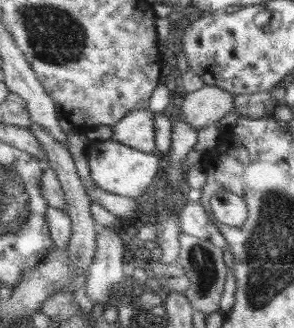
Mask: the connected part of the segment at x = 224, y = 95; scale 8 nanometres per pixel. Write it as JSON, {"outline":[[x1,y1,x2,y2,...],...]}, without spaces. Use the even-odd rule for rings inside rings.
{"outline":[[206,84,186,95,180,108,180,115,200,131,206,126,216,124,230,111,236,112,236,99,234,92]]}

